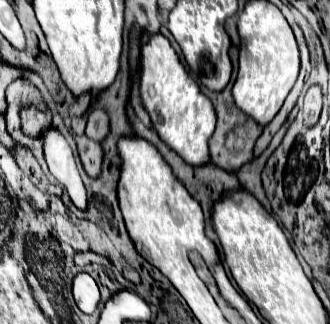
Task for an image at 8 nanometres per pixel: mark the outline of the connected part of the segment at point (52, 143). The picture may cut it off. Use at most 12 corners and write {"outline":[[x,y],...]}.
{"outline":[[43,129],[49,171],[73,205],[87,211],[87,191],[69,143]]}

